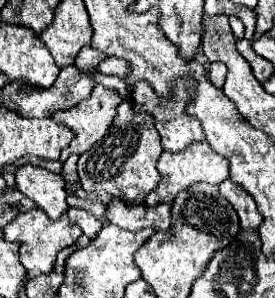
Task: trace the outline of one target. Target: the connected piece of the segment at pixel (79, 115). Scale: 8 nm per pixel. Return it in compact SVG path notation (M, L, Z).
M95 85L89 99L81 101L73 109L55 113L51 117L75 133L69 147L63 149L63 153L61 153L61 163L65 163L67 157L73 153L77 153L77 155L85 153L87 149L91 149L93 143L97 143L99 139L105 137L109 125L115 119L119 103L121 103L121 97L115 89Z

